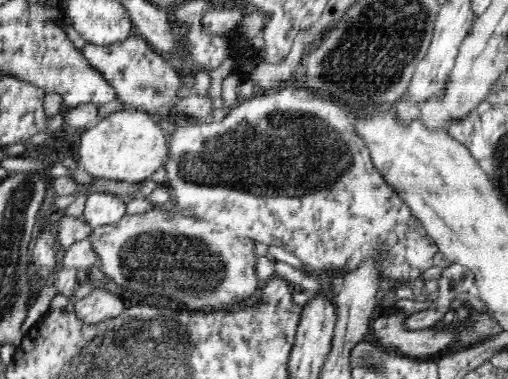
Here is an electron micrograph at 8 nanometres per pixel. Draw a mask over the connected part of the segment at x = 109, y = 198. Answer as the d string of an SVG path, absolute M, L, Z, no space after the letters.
M90 194L85 205L82 221L93 229L117 223L126 215L127 205L116 194Z

